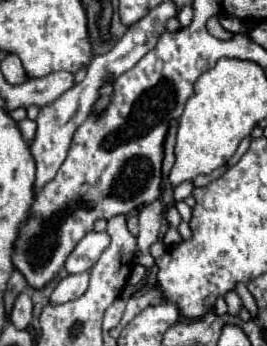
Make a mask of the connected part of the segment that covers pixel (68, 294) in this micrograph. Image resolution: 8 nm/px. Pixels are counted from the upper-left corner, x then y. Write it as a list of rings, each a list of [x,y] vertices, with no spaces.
[[[78,273],[78,275],[66,275],[58,287],[54,289],[50,303],[66,303],[72,299],[78,299],[80,295],[84,295],[84,291],[88,289],[88,275],[90,273]]]

